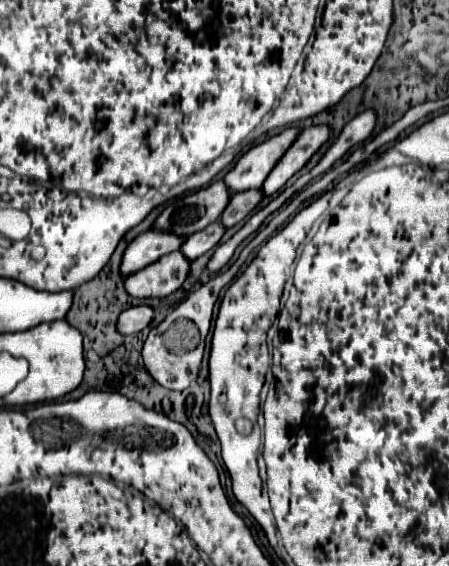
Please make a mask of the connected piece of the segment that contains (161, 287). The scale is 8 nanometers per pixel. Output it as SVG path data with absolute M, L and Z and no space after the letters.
M171 252L161 256L147 268L127 276L125 288L135 298L163 298L179 290L189 276L191 260L183 252Z

